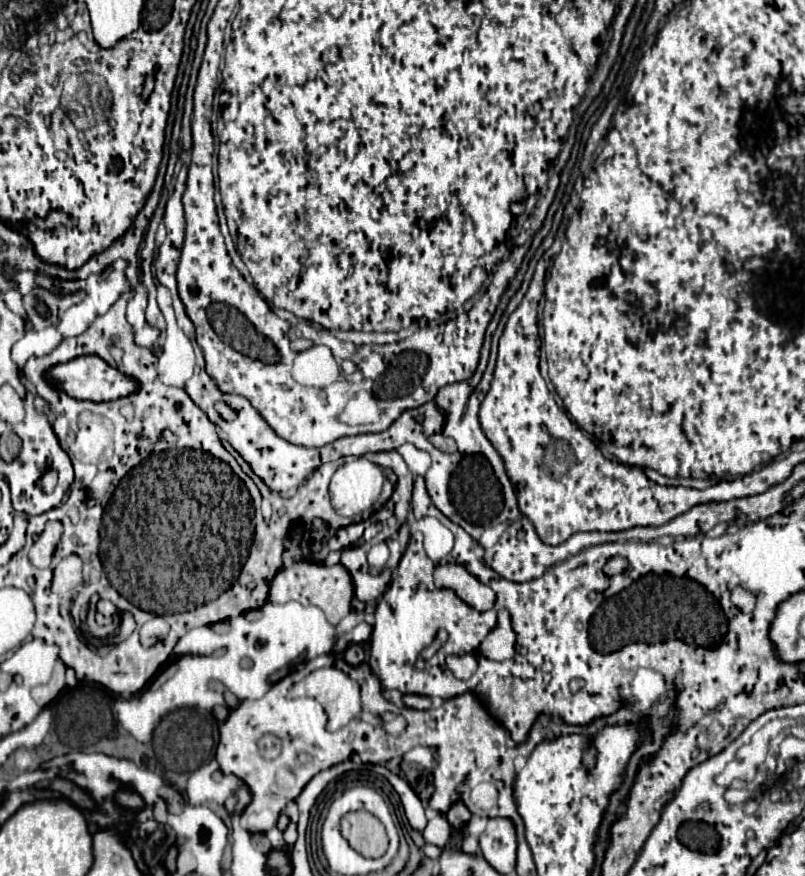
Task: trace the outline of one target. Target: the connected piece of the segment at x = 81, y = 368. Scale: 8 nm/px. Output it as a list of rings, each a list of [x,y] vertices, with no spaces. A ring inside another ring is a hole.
[[[93,354],[91,356],[79,356],[75,360],[71,360],[71,362],[65,362],[65,364],[57,364],[55,368],[49,370],[47,378],[51,382],[57,382],[59,388],[63,388],[69,396],[73,396],[77,400],[109,402],[109,400],[129,396],[129,394],[133,394],[137,390],[135,378],[127,378],[125,374],[121,374],[119,370],[115,370],[107,362],[103,362],[103,358],[93,356]]]

